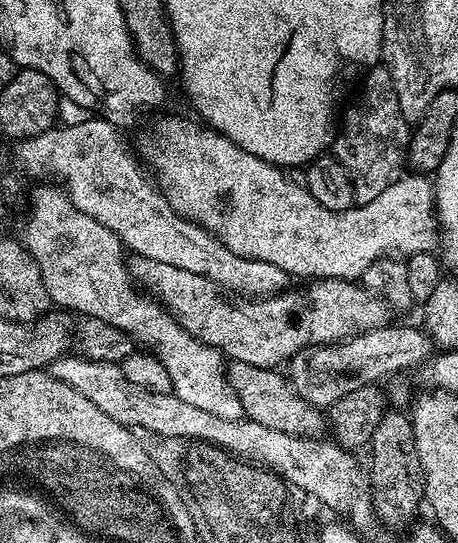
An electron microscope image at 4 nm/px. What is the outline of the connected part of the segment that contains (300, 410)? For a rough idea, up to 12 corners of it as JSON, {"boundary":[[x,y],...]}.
{"boundary":[[229,361],[244,417],[316,438],[326,418],[279,369]]}

